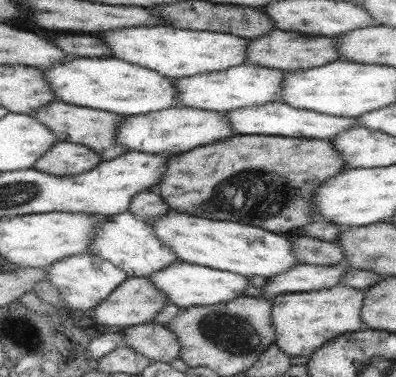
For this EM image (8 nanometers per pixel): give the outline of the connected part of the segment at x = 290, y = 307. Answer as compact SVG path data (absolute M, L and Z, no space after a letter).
M339 283L332 288L310 292L284 293L271 297L272 328L276 330L275 345L285 355L311 355L335 336L347 332L356 332L363 328L359 307L364 303L363 290L345 287Z

